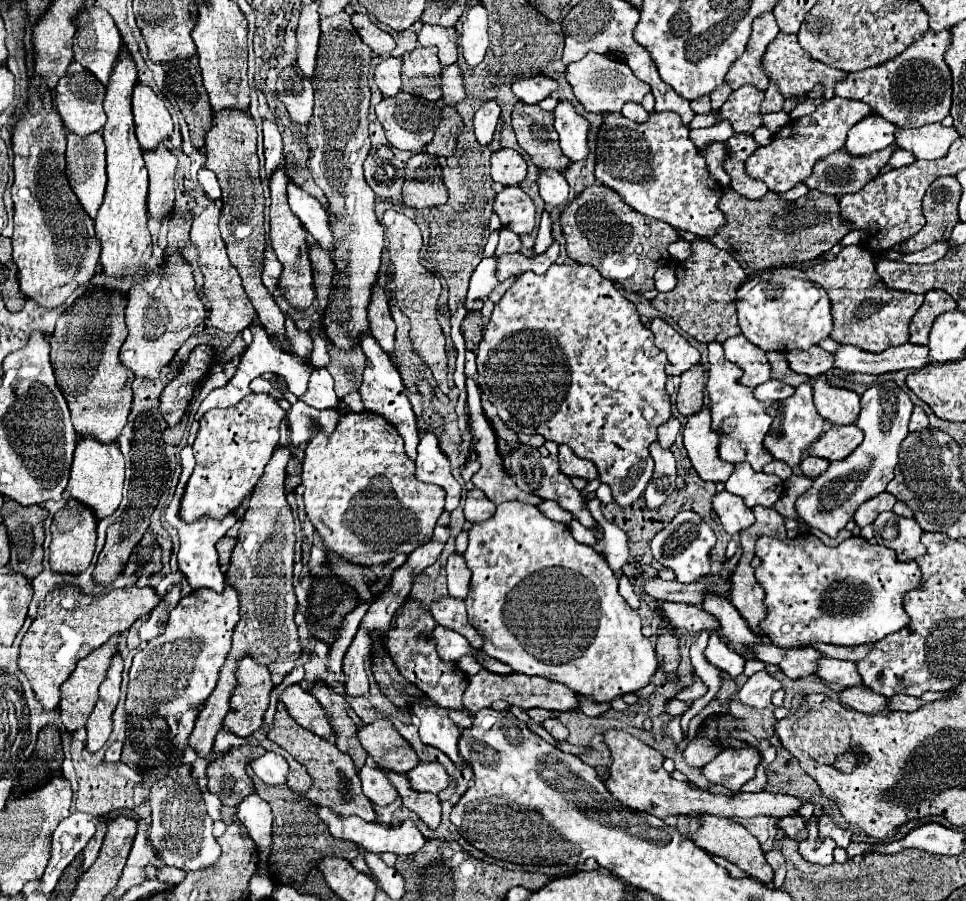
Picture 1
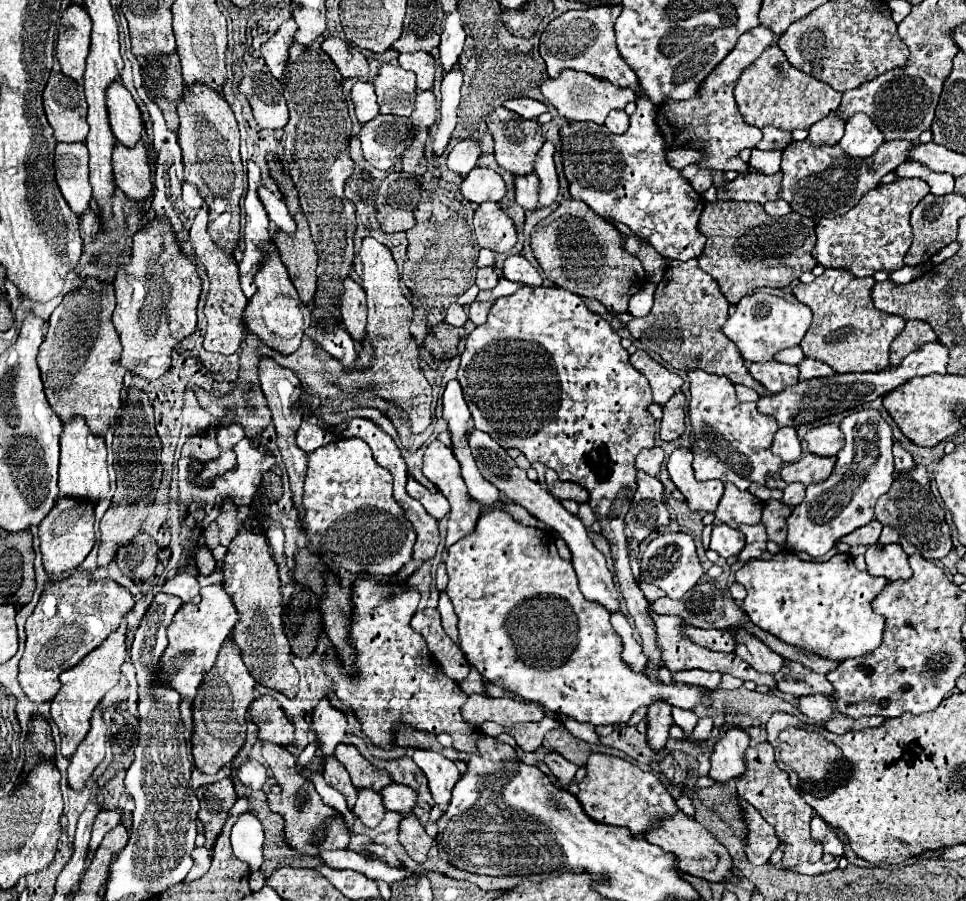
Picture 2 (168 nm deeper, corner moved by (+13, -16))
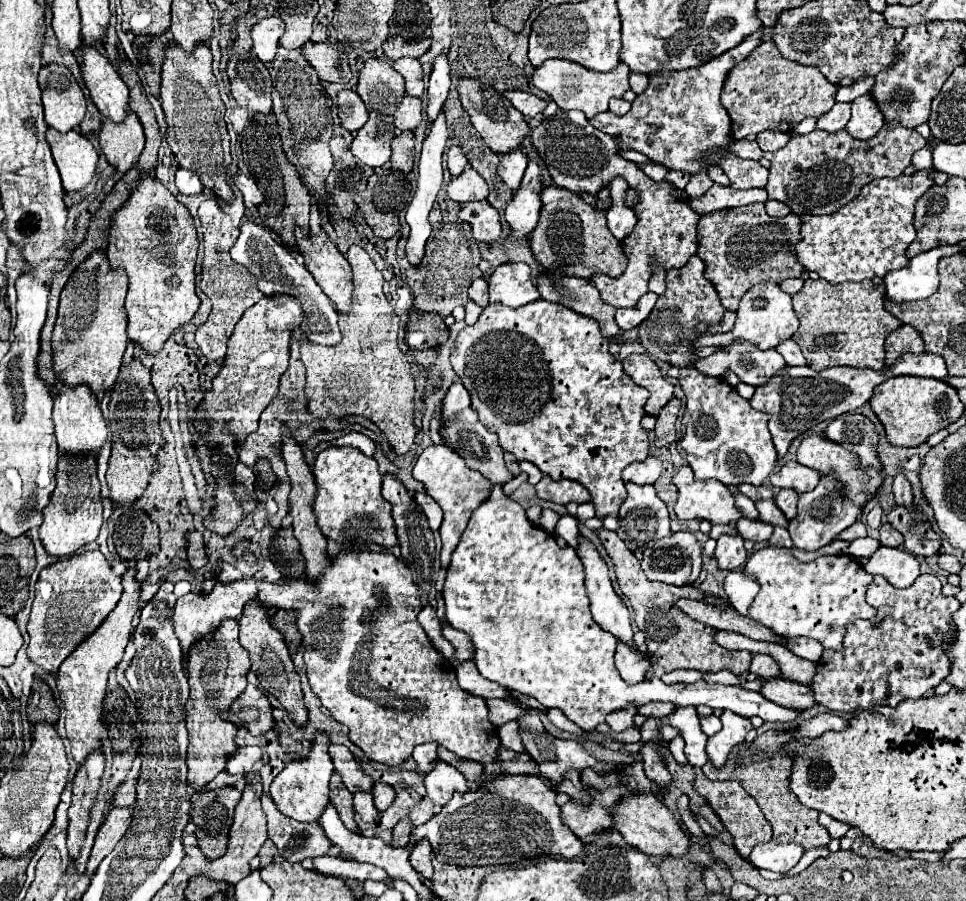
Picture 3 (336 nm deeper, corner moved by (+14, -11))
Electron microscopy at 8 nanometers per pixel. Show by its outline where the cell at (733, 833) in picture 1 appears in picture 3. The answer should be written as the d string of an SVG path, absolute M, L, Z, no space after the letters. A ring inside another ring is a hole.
M640 793L624 795L624 799L620 799L616 807L612 807L612 813L616 819L614 829L628 841L630 847L636 847L642 853L656 855L656 857L666 857L666 855L682 857L688 853L688 847L690 847L688 833L682 831L672 811L666 809L666 805L660 803L656 795L640 795Z

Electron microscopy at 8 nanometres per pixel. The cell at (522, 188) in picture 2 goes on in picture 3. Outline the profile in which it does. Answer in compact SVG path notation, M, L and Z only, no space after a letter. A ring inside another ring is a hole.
M520 149L510 151L508 155L500 155L498 175L512 191L516 191L516 187L520 187L520 181L524 177L526 165L528 165L528 159Z

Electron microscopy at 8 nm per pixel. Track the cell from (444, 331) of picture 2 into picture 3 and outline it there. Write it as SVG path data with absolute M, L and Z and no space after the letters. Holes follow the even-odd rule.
M410 309L408 315L410 315L406 325L408 347L428 349L428 347L438 347L448 339L448 327L444 323L444 317L440 317L438 313Z

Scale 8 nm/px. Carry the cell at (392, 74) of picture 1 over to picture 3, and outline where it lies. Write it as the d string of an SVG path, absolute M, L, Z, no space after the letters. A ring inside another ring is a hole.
M344 89L338 93L338 117L340 125L350 133L356 133L360 127L364 127L368 121L368 109L356 91Z

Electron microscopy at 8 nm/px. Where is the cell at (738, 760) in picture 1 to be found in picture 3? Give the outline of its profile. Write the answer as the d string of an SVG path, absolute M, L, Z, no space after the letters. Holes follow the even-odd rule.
M724 711L720 715L720 719L722 719L722 729L716 735L712 735L708 739L708 745L706 745L708 757L712 759L714 767L722 767L726 763L726 757L728 757L730 749L734 745L742 743L746 733L752 729L750 719L746 719L742 715L736 715L732 711Z

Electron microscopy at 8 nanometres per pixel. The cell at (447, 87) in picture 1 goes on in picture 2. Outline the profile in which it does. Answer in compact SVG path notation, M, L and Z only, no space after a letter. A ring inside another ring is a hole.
M433 90L417 92L415 110L411 114L411 120L419 128L429 128L437 122L437 100L435 100Z

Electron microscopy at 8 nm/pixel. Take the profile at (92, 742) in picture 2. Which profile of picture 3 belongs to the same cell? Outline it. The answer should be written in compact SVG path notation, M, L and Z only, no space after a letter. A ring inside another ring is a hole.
M94 751L88 755L84 765L78 769L72 785L72 805L68 809L70 825L68 825L68 853L70 859L78 859L88 821L90 821L90 809L94 807L96 793L100 789L100 779L104 773L104 755L100 751Z

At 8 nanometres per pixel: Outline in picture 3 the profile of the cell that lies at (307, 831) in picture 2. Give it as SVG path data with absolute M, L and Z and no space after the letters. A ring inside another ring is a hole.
M262 795L262 809L268 817L268 839L274 841L278 855L286 861L302 863L304 859L314 859L324 855L332 843L324 835L324 829L318 823L298 823L284 817L272 803L268 795Z

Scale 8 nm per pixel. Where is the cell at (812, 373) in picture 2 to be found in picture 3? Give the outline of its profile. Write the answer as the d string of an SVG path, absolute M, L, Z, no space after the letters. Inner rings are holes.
M786 339L784 343L778 343L776 351L784 357L786 365L806 365L806 359L804 359L800 347L794 343L794 339Z

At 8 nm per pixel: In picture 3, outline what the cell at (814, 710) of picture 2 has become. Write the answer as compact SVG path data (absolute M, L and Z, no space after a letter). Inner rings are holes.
M766 679L762 683L760 693L782 707L792 707L792 709L810 709L816 705L814 695L808 685L800 685L796 681L784 681L784 679Z

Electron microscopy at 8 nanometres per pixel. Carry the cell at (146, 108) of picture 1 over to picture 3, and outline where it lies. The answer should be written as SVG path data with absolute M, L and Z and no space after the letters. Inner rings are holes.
M82 41L80 45L82 61L80 61L80 75L84 79L86 89L90 91L92 103L100 109L100 113L120 123L128 113L128 87L118 75L114 63L104 57L96 47Z

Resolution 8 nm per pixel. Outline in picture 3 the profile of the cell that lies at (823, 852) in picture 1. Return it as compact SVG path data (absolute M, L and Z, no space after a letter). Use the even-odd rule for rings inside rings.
M824 713L824 715L816 715L808 721L802 721L794 731L766 731L762 735L758 735L754 741L750 743L740 743L736 745L730 755L728 755L728 763L724 763L724 767L714 769L710 759L708 763L702 767L704 775L712 781L738 781L748 795L752 795L760 807L760 811L764 813L764 817L768 819L768 823L772 825L772 839L778 843L800 843L806 849L812 847L826 847L830 843L830 835L828 831L818 825L818 811L804 807L796 795L792 795L792 791L788 791L788 773L792 771L792 757L790 753L784 749L786 743L794 741L794 739L816 739L826 731L840 731L846 727L846 719L834 715L834 713Z

